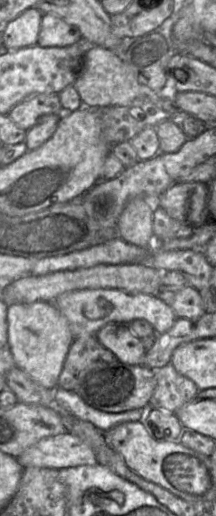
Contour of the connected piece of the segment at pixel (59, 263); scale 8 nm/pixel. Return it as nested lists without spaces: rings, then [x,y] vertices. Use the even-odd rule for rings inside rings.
[[[117,237],[65,255],[38,259],[31,274],[46,275],[57,271],[89,268],[98,264],[140,263],[147,259],[150,252],[149,248],[130,244]]]

